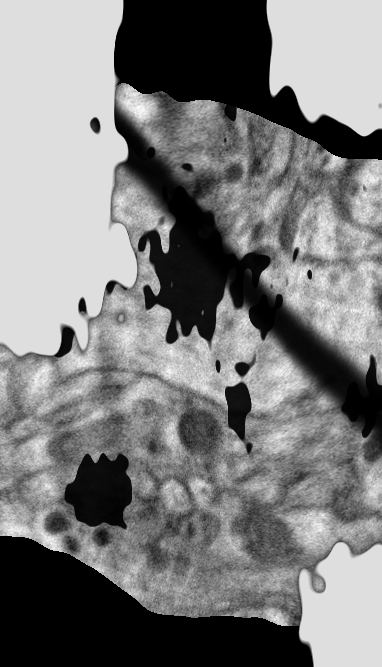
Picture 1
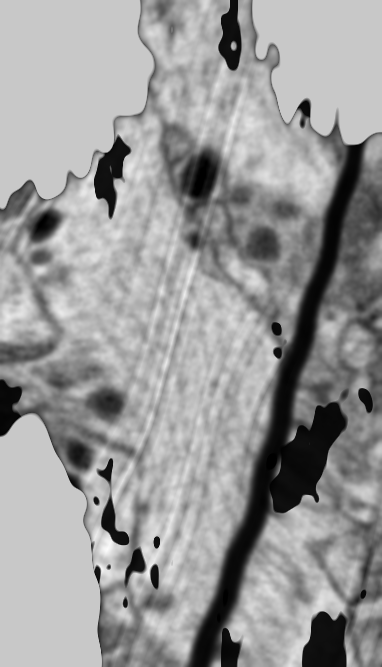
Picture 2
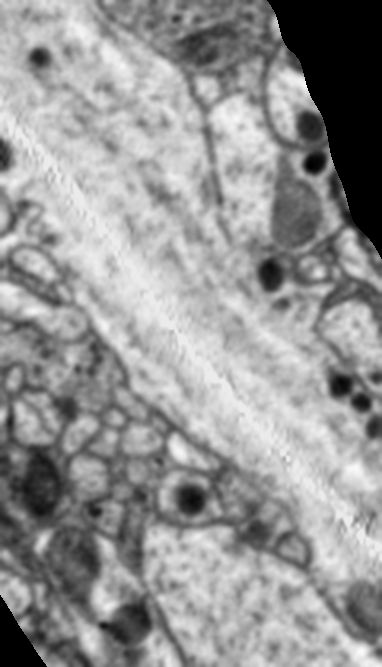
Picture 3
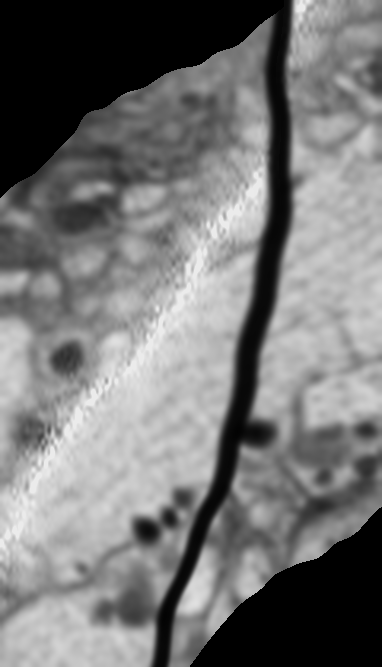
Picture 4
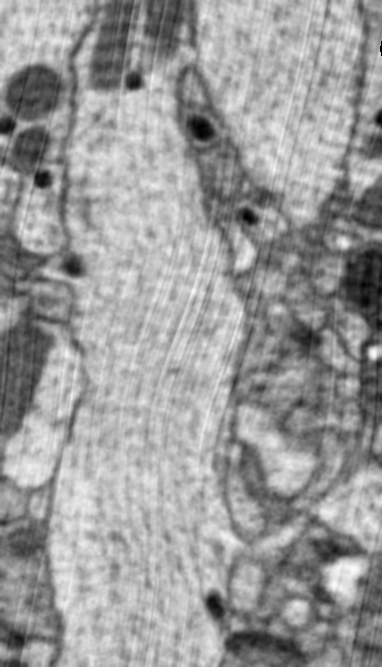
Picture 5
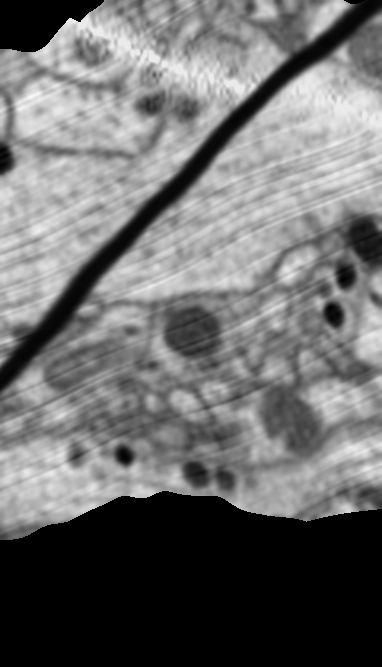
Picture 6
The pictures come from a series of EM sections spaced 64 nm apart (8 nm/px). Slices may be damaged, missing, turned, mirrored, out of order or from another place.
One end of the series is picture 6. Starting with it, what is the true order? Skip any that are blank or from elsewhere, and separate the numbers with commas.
6, 1, 2, 4, 3, 5

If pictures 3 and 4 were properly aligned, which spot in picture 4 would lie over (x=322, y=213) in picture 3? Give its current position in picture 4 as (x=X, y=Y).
(x=328, y=472)

